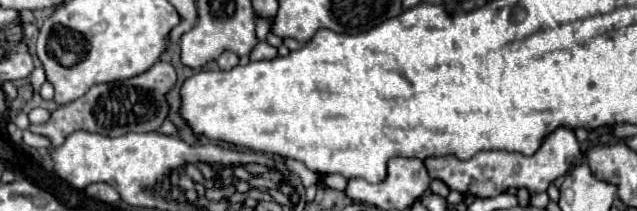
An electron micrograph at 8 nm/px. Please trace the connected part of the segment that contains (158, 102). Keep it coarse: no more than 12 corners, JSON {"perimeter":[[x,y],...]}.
{"perimeter":[[174,67],[94,85],[30,131],[52,147],[78,129],[118,137],[156,131]]}

